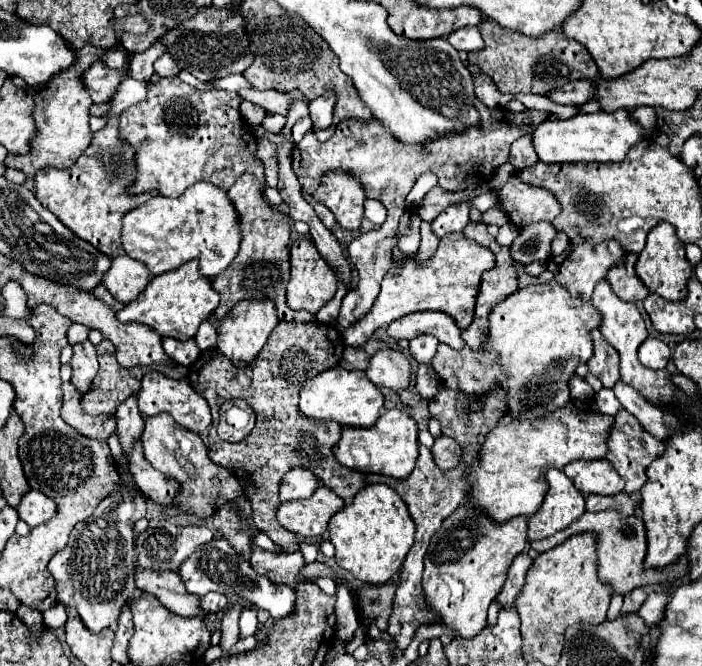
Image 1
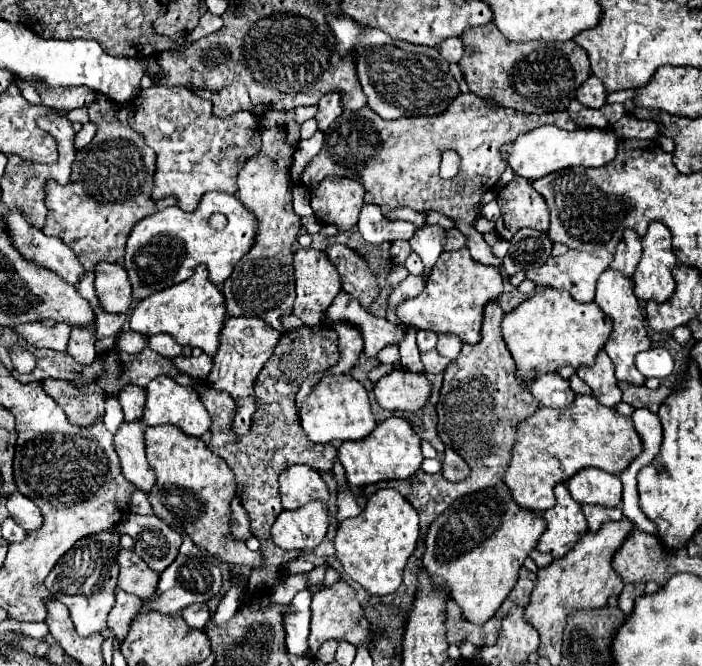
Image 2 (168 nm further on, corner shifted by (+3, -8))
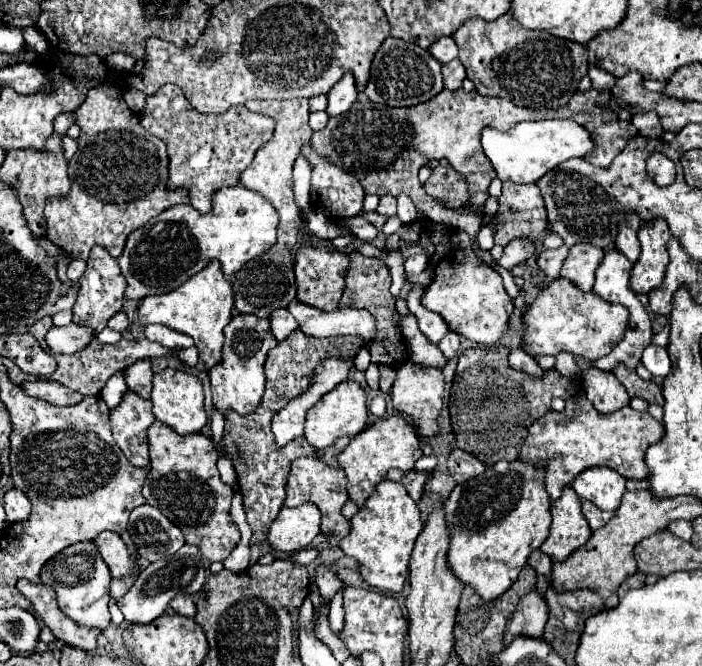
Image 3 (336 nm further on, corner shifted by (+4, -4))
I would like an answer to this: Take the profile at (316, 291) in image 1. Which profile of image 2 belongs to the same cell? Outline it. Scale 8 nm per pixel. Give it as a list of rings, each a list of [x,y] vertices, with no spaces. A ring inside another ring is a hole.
[[[300,248],[294,252],[294,268],[296,268],[296,302],[294,302],[294,314],[306,324],[316,326],[322,322],[328,306],[338,296],[340,288],[340,276],[336,266],[330,262],[330,258],[314,248]]]

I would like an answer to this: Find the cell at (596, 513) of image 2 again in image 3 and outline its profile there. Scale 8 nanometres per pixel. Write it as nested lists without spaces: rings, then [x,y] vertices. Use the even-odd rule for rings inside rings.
[[[581,500],[581,504],[583,504],[583,514],[585,514],[591,530],[599,530],[599,528],[601,528],[605,522],[609,522],[611,516],[613,516],[613,512],[603,512],[603,510],[599,510],[595,504],[591,504],[589,500]]]

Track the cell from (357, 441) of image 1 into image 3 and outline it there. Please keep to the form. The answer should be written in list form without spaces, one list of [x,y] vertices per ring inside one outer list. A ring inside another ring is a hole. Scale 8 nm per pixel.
[[[393,414],[389,418],[379,418],[367,430],[363,430],[355,438],[351,438],[349,446],[337,456],[339,466],[345,470],[345,476],[347,476],[349,498],[357,506],[363,506],[365,500],[375,492],[377,484],[381,480],[385,480],[385,474],[391,468],[399,468],[403,472],[409,472],[415,468],[415,462],[419,460],[421,454],[423,454],[421,440],[405,416]]]

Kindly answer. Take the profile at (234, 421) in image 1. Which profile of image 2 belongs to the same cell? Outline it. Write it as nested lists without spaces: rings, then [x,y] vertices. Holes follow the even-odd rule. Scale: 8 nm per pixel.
[[[254,316],[228,318],[222,332],[220,332],[220,348],[218,348],[218,354],[214,356],[214,368],[208,376],[208,382],[212,384],[214,390],[228,392],[234,398],[234,402],[238,406],[236,416],[234,416],[234,430],[240,436],[244,436],[248,432],[250,422],[252,422],[252,414],[256,412],[254,380],[256,380],[258,372],[262,370],[262,366],[266,364],[266,360],[272,356],[280,336],[282,334],[278,330],[274,330],[264,320],[254,318]]]

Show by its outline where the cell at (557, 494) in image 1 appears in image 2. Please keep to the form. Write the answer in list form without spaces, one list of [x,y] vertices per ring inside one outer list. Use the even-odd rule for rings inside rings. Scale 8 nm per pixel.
[[[556,484],[556,506],[544,512],[548,530],[538,542],[538,550],[550,554],[552,558],[564,558],[576,542],[588,532],[582,506],[572,500],[566,484]]]

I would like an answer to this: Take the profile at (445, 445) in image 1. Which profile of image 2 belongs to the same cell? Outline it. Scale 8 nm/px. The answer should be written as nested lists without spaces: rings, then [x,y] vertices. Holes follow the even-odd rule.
[[[450,448],[444,452],[444,462],[442,462],[442,476],[450,482],[460,482],[466,480],[470,474],[470,466]]]

